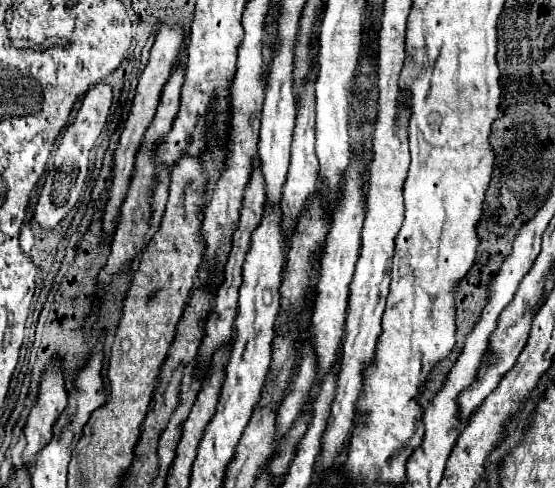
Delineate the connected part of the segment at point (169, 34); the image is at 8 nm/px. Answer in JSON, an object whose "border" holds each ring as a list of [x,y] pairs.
{"border":[[[161,26],[159,32],[157,32],[157,36],[155,36],[155,44],[153,44],[153,48],[151,48],[149,64],[145,66],[143,74],[139,76],[139,84],[137,84],[137,90],[135,90],[133,106],[131,106],[131,110],[129,110],[129,118],[127,118],[127,122],[125,122],[125,128],[123,128],[119,146],[117,146],[117,150],[115,150],[113,186],[111,186],[111,190],[109,190],[109,200],[107,200],[107,208],[105,208],[105,234],[111,234],[113,228],[115,228],[115,218],[117,218],[117,214],[119,214],[119,208],[121,208],[121,204],[123,204],[123,200],[125,200],[125,194],[127,194],[127,188],[129,188],[129,180],[131,180],[131,174],[133,174],[137,150],[139,150],[139,146],[141,146],[141,140],[143,140],[143,134],[145,134],[149,122],[151,122],[153,116],[155,116],[161,90],[163,90],[165,82],[169,80],[169,74],[171,74],[171,68],[173,68],[173,64],[175,64],[175,60],[177,60],[181,42],[183,42],[183,30],[181,30],[179,26],[175,26],[175,28]]]}

